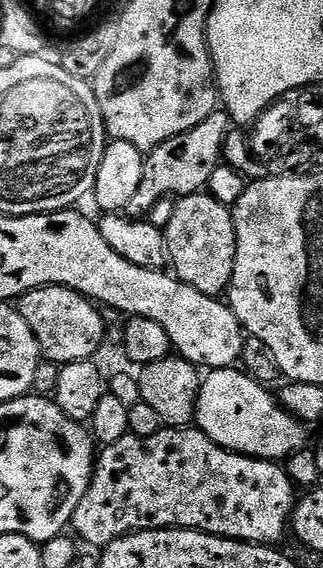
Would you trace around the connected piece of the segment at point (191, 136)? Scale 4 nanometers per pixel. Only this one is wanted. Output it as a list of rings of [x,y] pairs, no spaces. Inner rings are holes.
[[[215,112],[208,116],[208,120],[196,124],[196,128],[180,136],[172,136],[172,140],[164,140],[164,144],[149,151],[144,164],[144,180],[140,184],[140,192],[136,192],[136,200],[132,200],[130,210],[135,215],[146,216],[158,202],[186,198],[189,194],[205,191],[208,180],[212,180],[212,172],[216,172],[223,161],[223,146],[231,129],[229,114]]]

